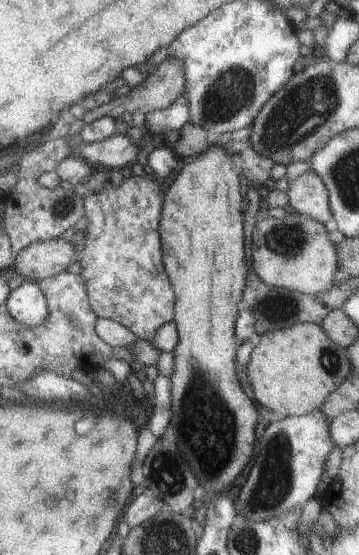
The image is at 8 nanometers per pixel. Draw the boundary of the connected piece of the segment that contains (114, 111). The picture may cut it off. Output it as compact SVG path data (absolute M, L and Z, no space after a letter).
M174 57L166 58L161 64L155 66L153 72L140 85L130 88L129 92L125 95L120 97L115 96L113 100L97 107L95 110L87 111L83 120L87 124L99 117L110 116L116 118L124 112L133 113L135 110L139 110L139 112L143 112L146 115L151 111L167 108L171 106L172 102L175 102L179 95L183 94L183 80L184 71L182 63Z

